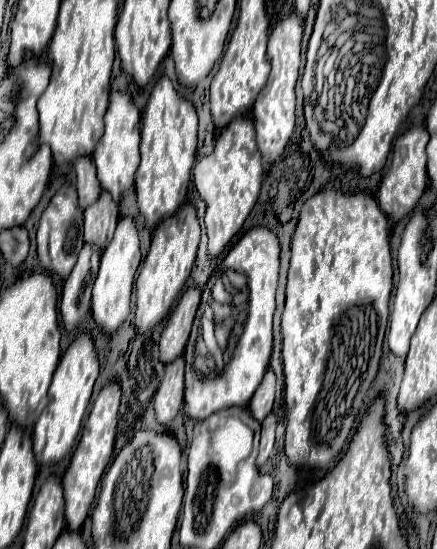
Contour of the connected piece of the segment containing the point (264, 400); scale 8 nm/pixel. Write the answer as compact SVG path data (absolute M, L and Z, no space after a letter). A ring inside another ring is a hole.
M268 368L264 374L262 384L258 386L258 390L254 392L252 400L250 400L250 412L252 416L262 422L270 412L272 412L272 404L274 404L274 384L276 384L276 376L274 372Z

